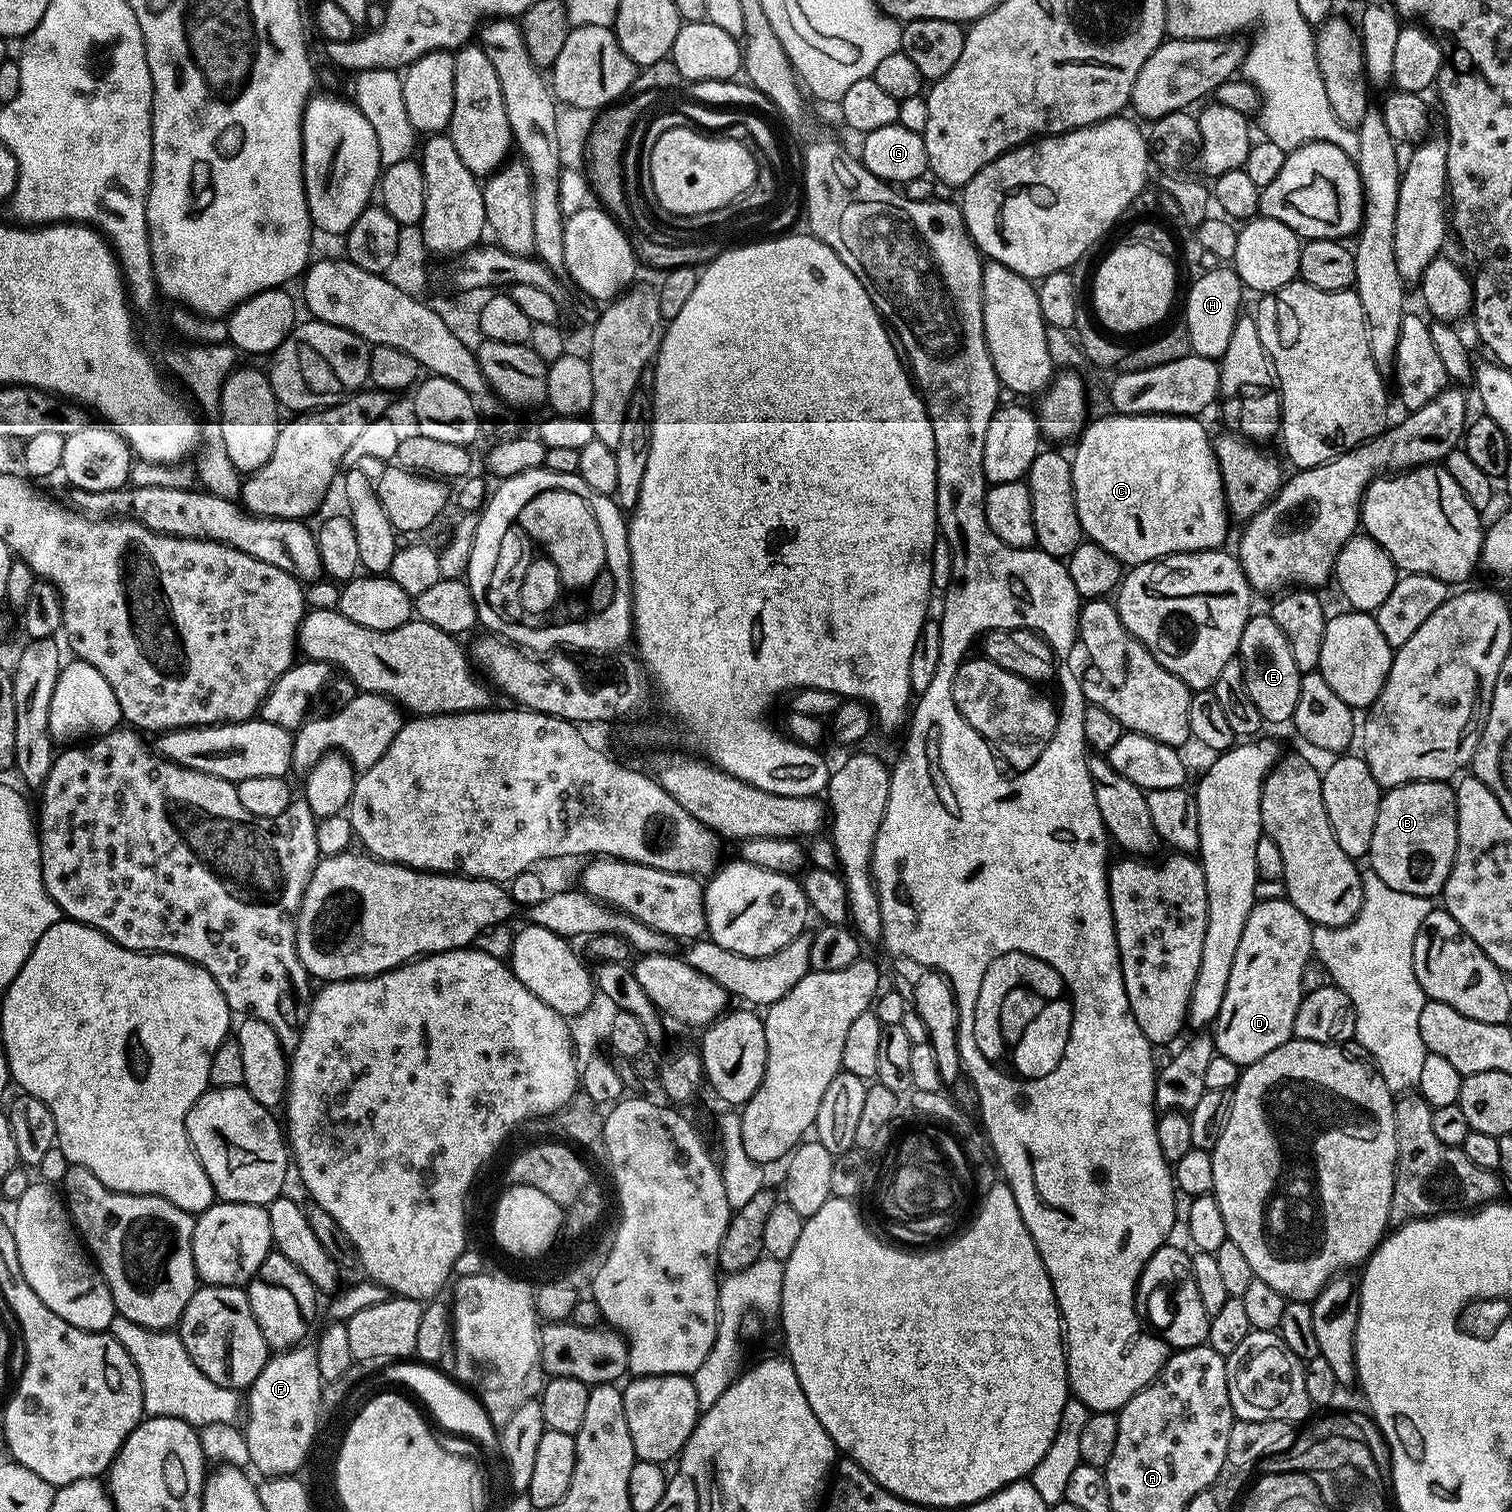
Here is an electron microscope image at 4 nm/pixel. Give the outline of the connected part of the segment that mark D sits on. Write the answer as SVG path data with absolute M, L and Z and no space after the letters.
M1287 898L1278 900L1257 899L1256 905L1250 910L1250 918L1246 918L1246 930L1242 930L1242 938L1238 941L1238 950L1234 953L1234 967L1230 969L1230 982L1226 986L1226 998L1222 998L1222 1010L1218 1010L1216 1015L1214 1048L1219 1055L1230 1058L1230 1062L1235 1064L1247 1066L1258 1062L1258 1058L1266 1058L1266 1054L1270 1054L1270 1050L1278 1050L1278 1046L1282 1046L1286 1041L1293 1039L1294 1018L1298 1018L1298 1006L1305 998L1302 988L1302 972L1306 967L1306 962L1314 956L1312 951L1313 927L1312 921L1306 918L1306 914L1302 914L1302 910L1298 910L1298 906L1294 906Z

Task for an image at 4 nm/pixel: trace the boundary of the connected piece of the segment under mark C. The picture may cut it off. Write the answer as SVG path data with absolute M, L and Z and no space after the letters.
M1107 414L1101 420L1093 419L1085 427L1075 441L1076 453L1071 453L1072 481L1074 482L1074 498L1078 506L1078 518L1082 522L1082 530L1085 537L1091 543L1102 546L1114 558L1118 558L1125 566L1145 564L1151 560L1163 560L1166 556L1172 556L1176 552L1206 552L1216 550L1228 536L1228 524L1230 517L1228 508L1224 505L1224 487L1222 486L1222 474L1218 470L1216 455L1212 449L1213 441L1208 440L1208 432L1199 423L1199 419L1190 416L1121 416L1119 414Z

